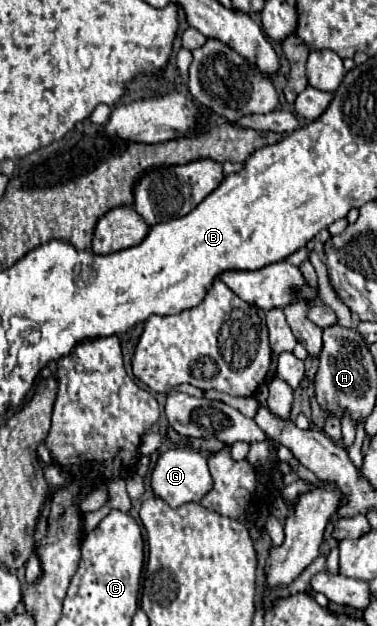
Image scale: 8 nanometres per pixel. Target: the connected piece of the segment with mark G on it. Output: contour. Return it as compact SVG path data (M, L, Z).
M184 447L170 449L160 455L152 469L152 489L170 507L180 507L186 503L200 503L200 499L214 487L214 479L208 469L208 461L198 453Z

